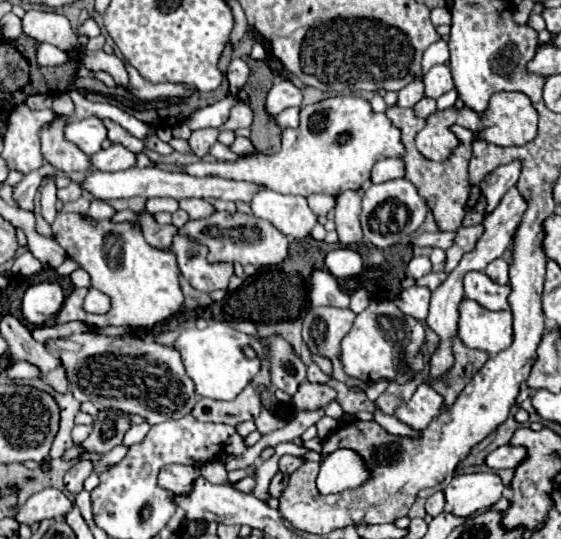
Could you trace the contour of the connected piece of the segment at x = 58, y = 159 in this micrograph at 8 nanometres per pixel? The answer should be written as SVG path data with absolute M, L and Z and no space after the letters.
M55 114L55 118L47 124L47 128L41 130L41 152L53 168L65 174L85 172L91 166L89 156L83 150L75 148L75 144L71 144L63 136L63 128L67 126L67 120L69 118L65 118L63 114Z

